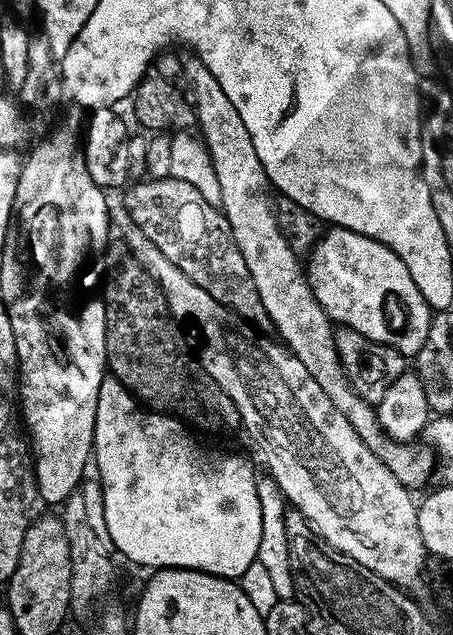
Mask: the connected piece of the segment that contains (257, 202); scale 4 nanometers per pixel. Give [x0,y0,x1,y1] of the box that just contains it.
[182,54,436,490]

